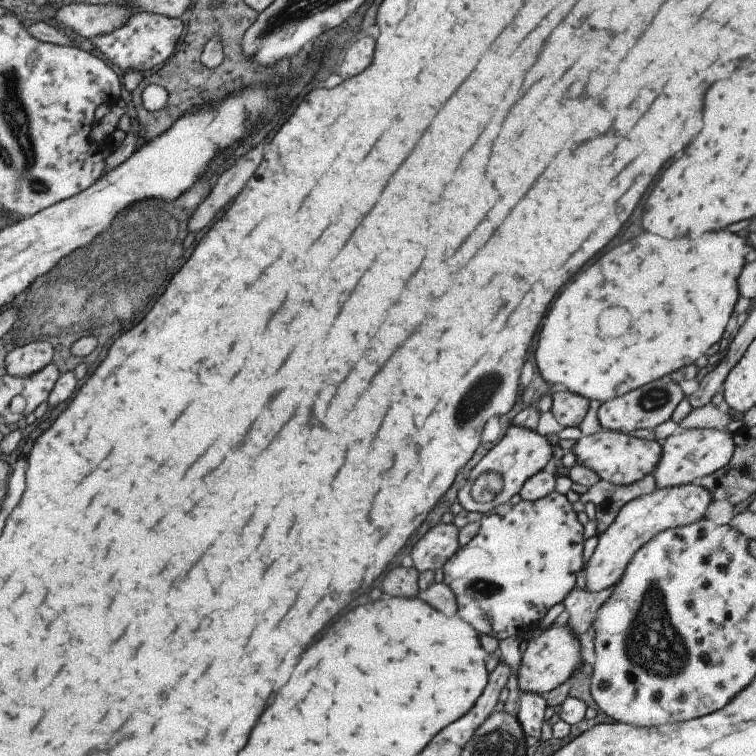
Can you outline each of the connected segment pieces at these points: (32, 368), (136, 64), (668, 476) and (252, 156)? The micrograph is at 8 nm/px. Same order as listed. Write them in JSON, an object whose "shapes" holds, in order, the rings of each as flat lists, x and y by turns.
{"shapes":[[[46,341,16,347,5,358,5,370,16,378,33,375,53,362,53,346]],[[156,13,133,14,126,24,111,33,92,37,92,44,123,71,140,71,154,68,156,64,166,62,176,51,178,40,182,36,182,21,171,19]],[[683,429,677,435,670,435,661,442,662,452,660,460,653,470,657,488,672,488,675,486,693,483,696,479,708,476,720,468,725,467,732,458,735,442,733,433,716,429]],[[254,148,236,160,236,163,224,171,218,178,210,194,198,205,187,222,188,232,200,232,212,224,216,214,234,200,246,182,252,178,256,168,264,158,262,148]]]}

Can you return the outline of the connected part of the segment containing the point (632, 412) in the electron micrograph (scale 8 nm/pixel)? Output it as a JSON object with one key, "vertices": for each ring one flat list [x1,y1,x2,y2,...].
{"vertices":[[662,378,662,380,653,380,619,397,603,402,597,410,597,417,604,429,620,431,627,435,630,432,634,432,637,428,652,430,658,424,671,419,674,409,684,397,682,388,672,379]]}

